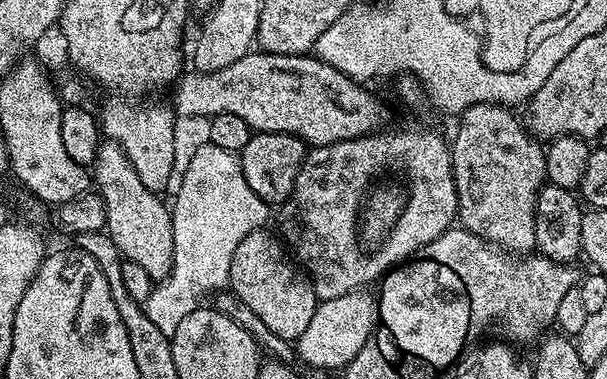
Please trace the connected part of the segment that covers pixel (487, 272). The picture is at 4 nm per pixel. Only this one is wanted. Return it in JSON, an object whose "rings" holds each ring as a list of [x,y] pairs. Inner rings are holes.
{"rings":[[[460,225],[451,226],[425,248],[429,251],[429,259],[453,269],[466,286],[467,297],[470,299],[472,330],[485,331],[488,327],[497,326],[506,335],[502,336],[514,344],[525,343],[528,339],[540,340],[556,324],[563,296],[579,283],[576,266],[556,263],[540,253],[525,253],[520,257],[514,257],[510,252],[501,250],[497,244],[488,243],[483,237],[466,231]]]}

